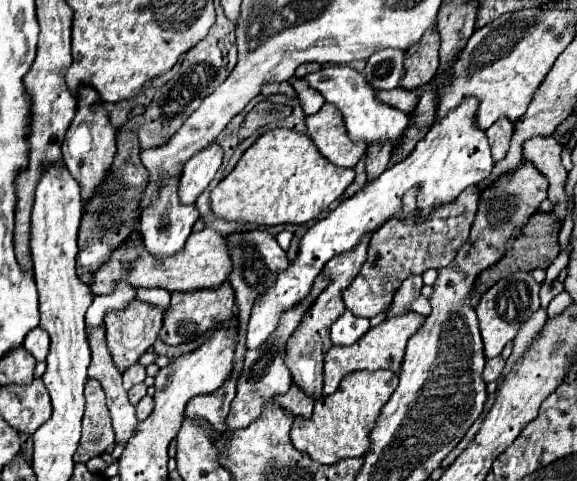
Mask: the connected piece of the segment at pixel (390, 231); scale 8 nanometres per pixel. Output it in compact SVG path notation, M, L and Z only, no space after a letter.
M469 187L463 191L463 195L459 195L459 199L455 199L455 203L439 207L439 211L435 211L427 223L411 223L411 219L399 223L397 219L391 219L391 223L379 227L379 231L371 235L367 261L363 263L359 275L343 291L345 307L353 315L371 319L391 305L395 291L407 277L421 275L427 269L447 267L455 259L459 247L469 239L469 229L477 213L477 199L477 187Z

